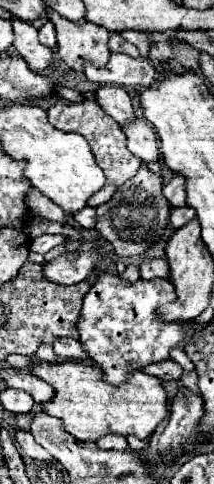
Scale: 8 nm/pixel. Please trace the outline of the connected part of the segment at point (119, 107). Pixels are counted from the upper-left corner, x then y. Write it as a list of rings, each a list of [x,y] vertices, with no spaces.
[[[117,85],[97,87],[95,99],[97,99],[99,107],[107,115],[111,115],[119,125],[129,123],[135,117],[133,107],[131,107],[131,97],[129,97],[129,93],[123,87],[117,87]]]

